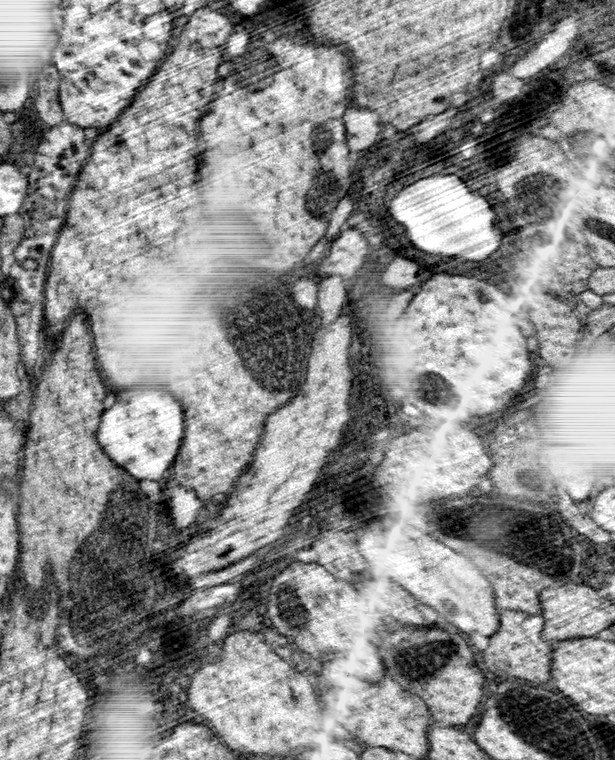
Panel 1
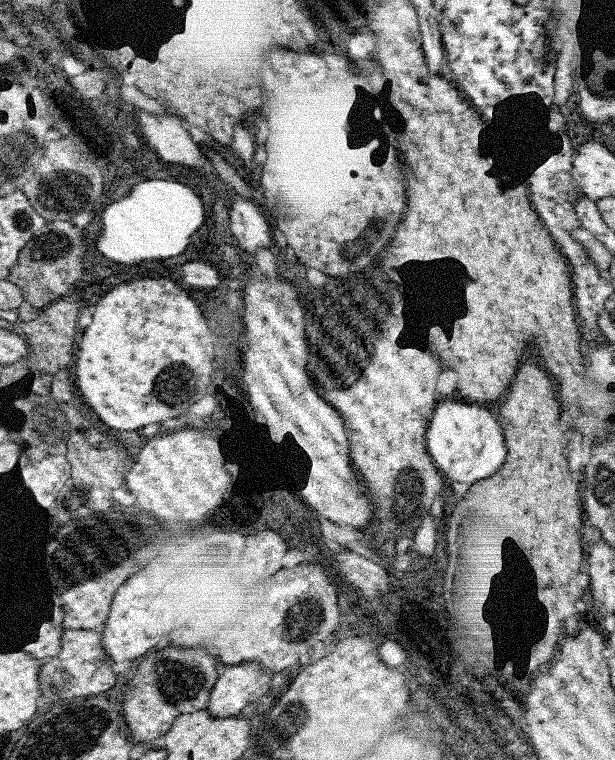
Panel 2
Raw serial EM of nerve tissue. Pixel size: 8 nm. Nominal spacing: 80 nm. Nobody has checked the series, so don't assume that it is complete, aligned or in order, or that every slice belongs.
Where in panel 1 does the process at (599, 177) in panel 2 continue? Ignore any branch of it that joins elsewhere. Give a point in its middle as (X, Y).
(3, 192)

